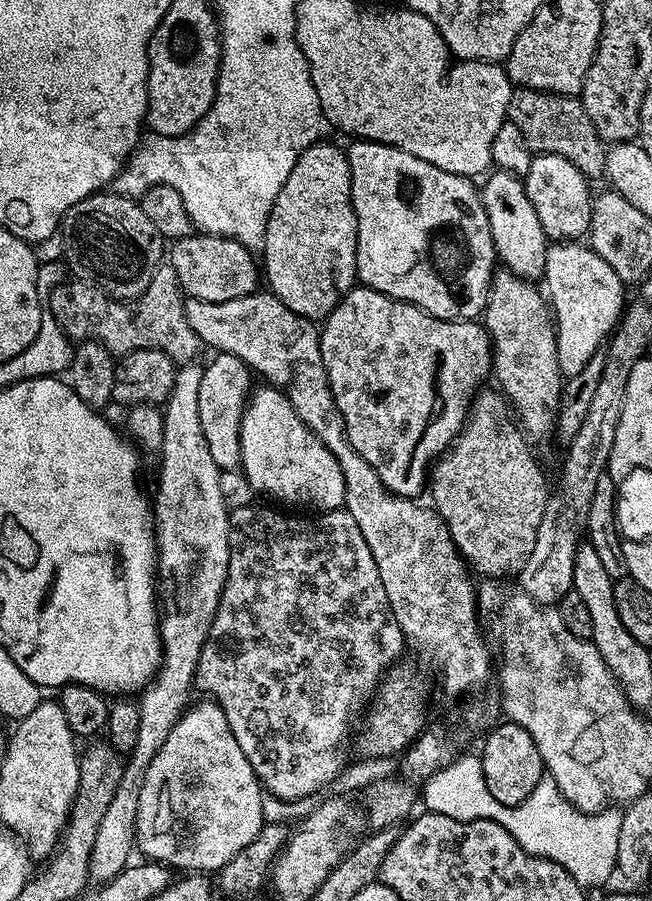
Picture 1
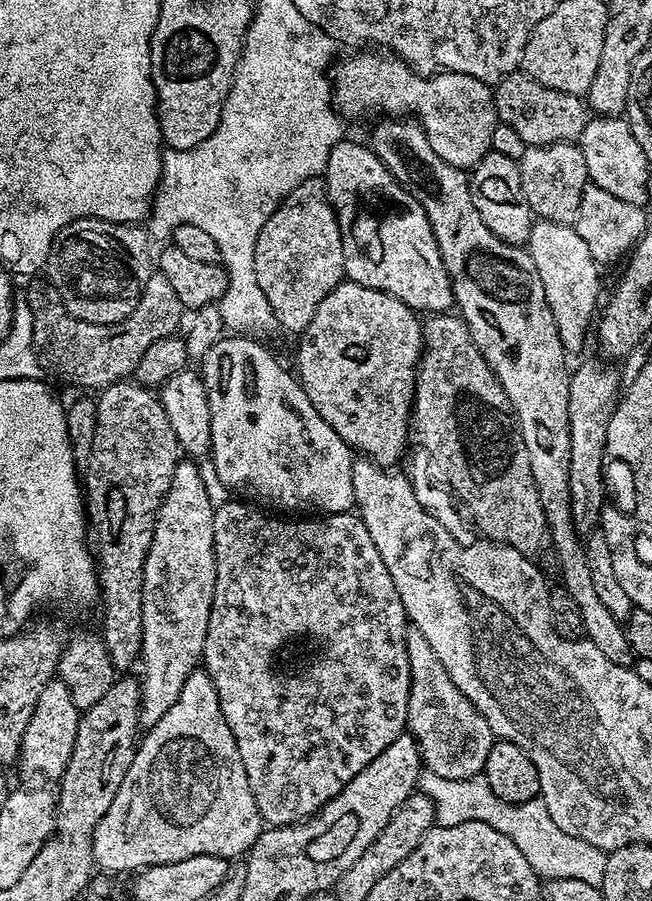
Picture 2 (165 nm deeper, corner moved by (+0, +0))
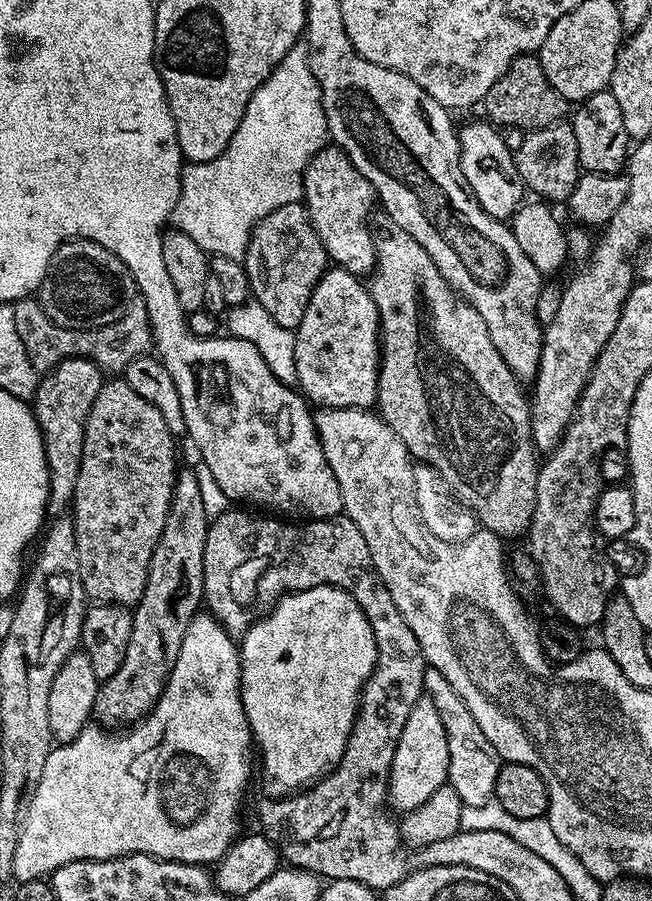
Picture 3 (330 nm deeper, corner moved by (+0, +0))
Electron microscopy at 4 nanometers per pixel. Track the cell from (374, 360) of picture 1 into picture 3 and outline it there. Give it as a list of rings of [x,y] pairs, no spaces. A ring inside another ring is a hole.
[[[339,266],[329,267],[324,277],[314,286],[310,294],[310,306],[306,306],[306,314],[302,314],[302,322],[294,330],[296,334],[296,384],[299,391],[313,405],[326,408],[367,408],[371,409],[376,402],[376,383],[380,377],[380,315],[374,306],[374,298],[368,293],[367,287],[352,273]]]

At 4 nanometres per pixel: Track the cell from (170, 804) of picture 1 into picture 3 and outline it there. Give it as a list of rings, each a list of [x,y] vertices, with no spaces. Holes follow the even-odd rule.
[[[211,614],[193,616],[182,638],[182,650],[168,676],[168,683],[164,685],[164,692],[151,712],[125,732],[128,732],[125,736],[112,736],[116,734],[109,734],[103,727],[89,726],[83,728],[72,740],[57,743],[53,747],[52,753],[46,758],[41,781],[31,792],[28,813],[24,816],[17,849],[14,850],[12,875],[17,881],[47,877],[63,864],[75,860],[109,860],[115,856],[132,856],[137,852],[147,856],[157,856],[160,860],[212,866],[227,852],[237,835],[236,807],[244,800],[244,787],[248,784],[248,751],[250,753],[253,751],[254,741],[252,732],[248,729],[248,719],[240,697],[240,649],[237,641],[228,635],[228,631],[216,621],[215,616]]]

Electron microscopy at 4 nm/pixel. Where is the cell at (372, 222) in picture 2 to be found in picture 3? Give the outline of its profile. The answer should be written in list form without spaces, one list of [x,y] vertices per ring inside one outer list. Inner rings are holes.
[[[321,148],[306,166],[302,203],[308,210],[310,222],[322,246],[328,251],[329,261],[357,278],[367,277],[376,267],[370,217],[373,215],[372,203],[375,205],[377,200],[372,184],[353,166],[348,155],[340,148]]]

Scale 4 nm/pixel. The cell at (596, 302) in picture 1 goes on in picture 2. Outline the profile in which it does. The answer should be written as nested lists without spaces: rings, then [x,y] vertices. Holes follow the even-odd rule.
[[[549,220],[533,223],[526,247],[534,258],[534,266],[538,266],[538,278],[542,278],[542,290],[546,290],[550,314],[554,314],[554,322],[558,322],[558,334],[565,349],[575,354],[583,346],[584,339],[590,336],[598,312],[596,303],[600,300],[601,269],[590,250],[586,250],[586,242],[578,238],[575,227],[566,224],[555,224]]]

